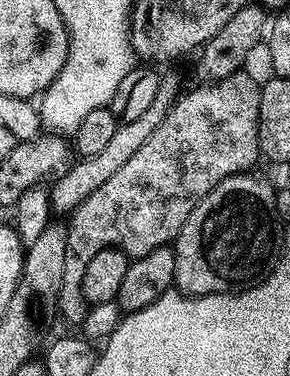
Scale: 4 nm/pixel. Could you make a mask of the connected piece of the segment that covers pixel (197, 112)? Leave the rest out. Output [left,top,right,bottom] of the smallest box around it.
[62,72,261,307]

